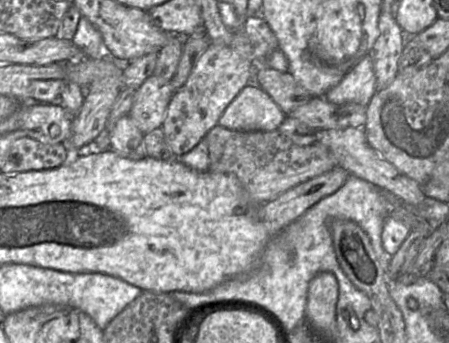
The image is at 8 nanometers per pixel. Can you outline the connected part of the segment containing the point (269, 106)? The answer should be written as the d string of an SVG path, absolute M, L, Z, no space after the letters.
M250 82L228 104L218 125L235 131L274 131L286 114L255 82Z

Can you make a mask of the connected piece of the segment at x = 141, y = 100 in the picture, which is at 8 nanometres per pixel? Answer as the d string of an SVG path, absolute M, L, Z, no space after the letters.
M155 75L148 77L136 90L129 116L143 134L162 127L173 94L172 80Z

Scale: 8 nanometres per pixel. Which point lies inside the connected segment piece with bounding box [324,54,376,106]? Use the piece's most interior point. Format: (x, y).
(358, 86)

